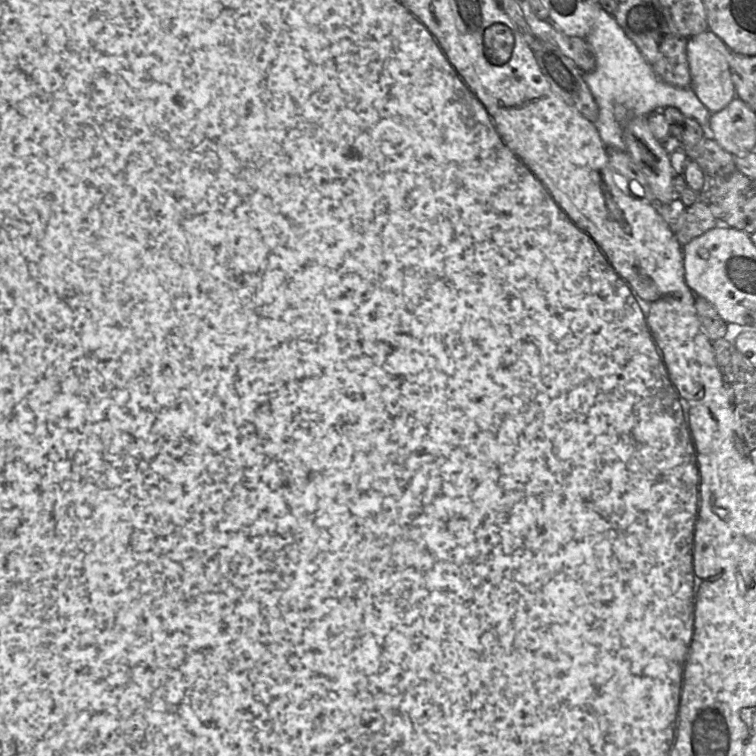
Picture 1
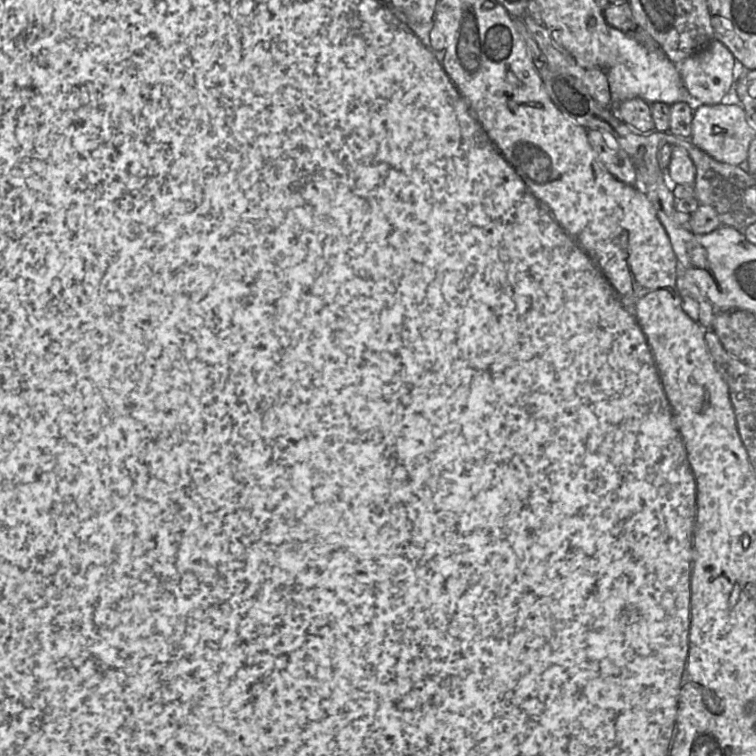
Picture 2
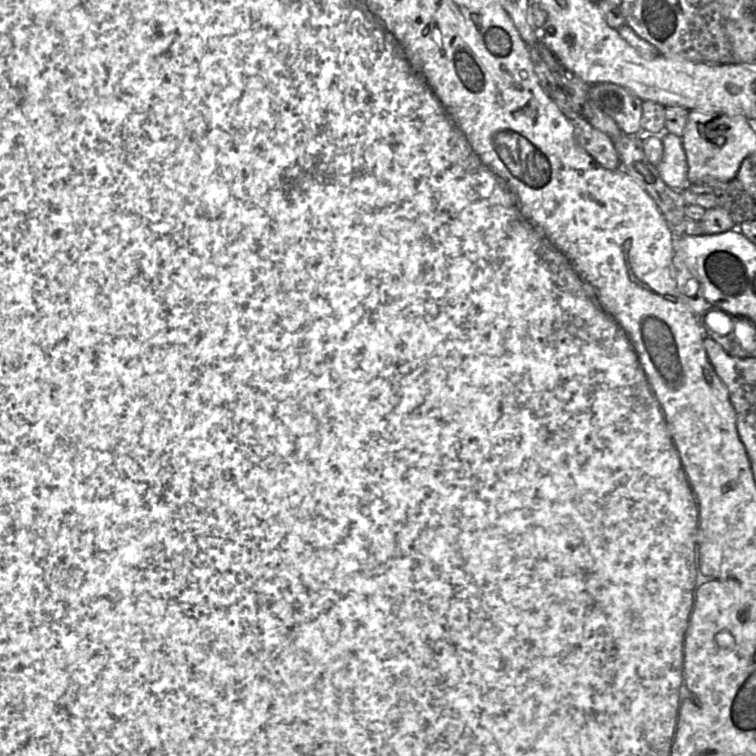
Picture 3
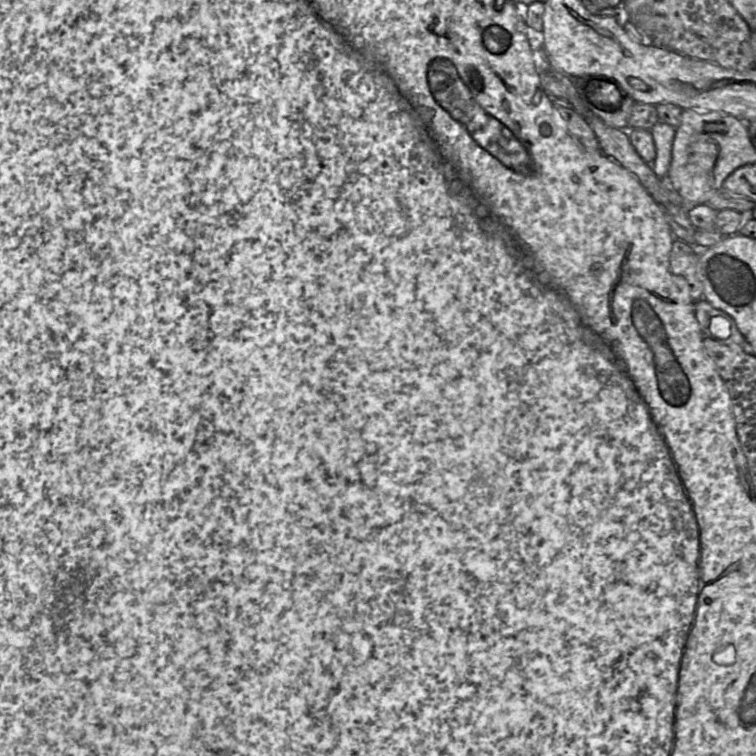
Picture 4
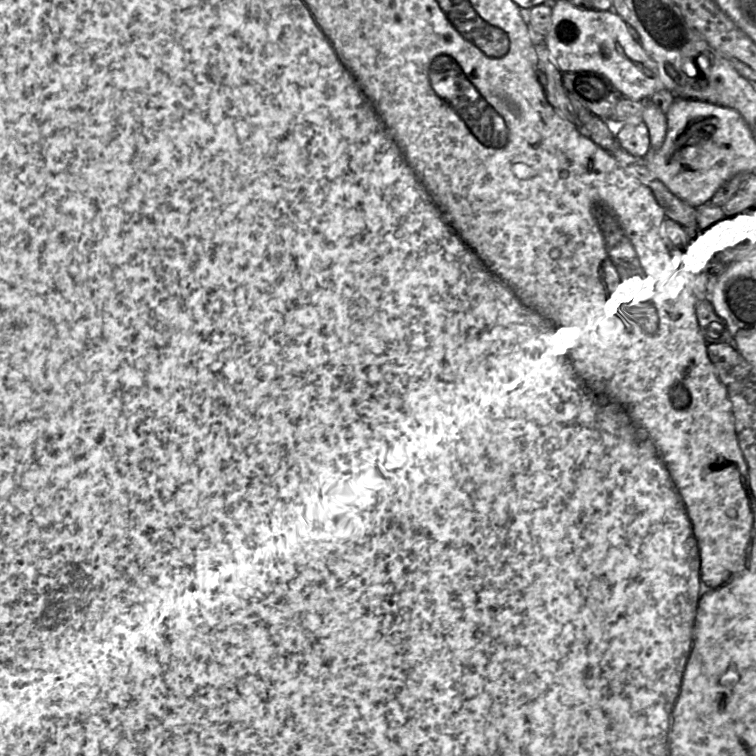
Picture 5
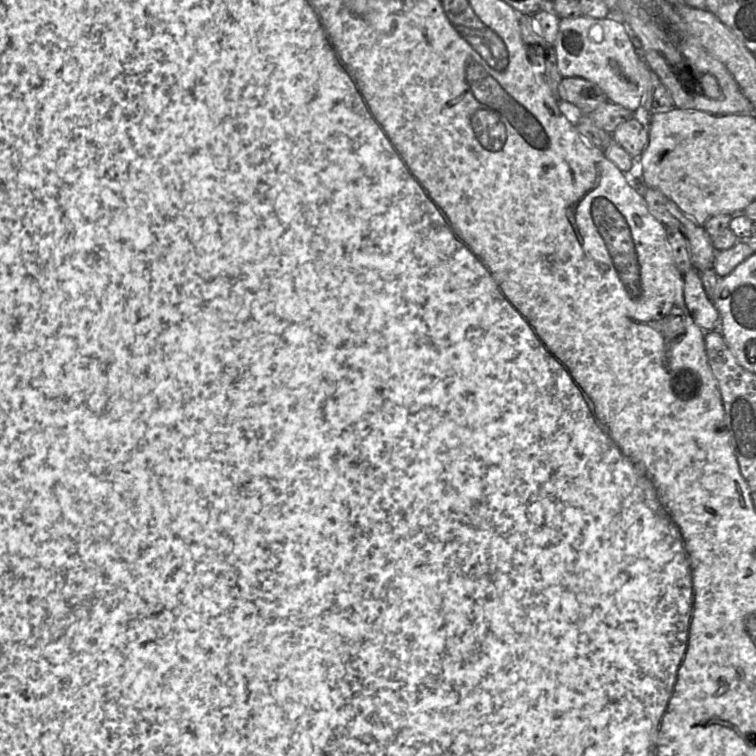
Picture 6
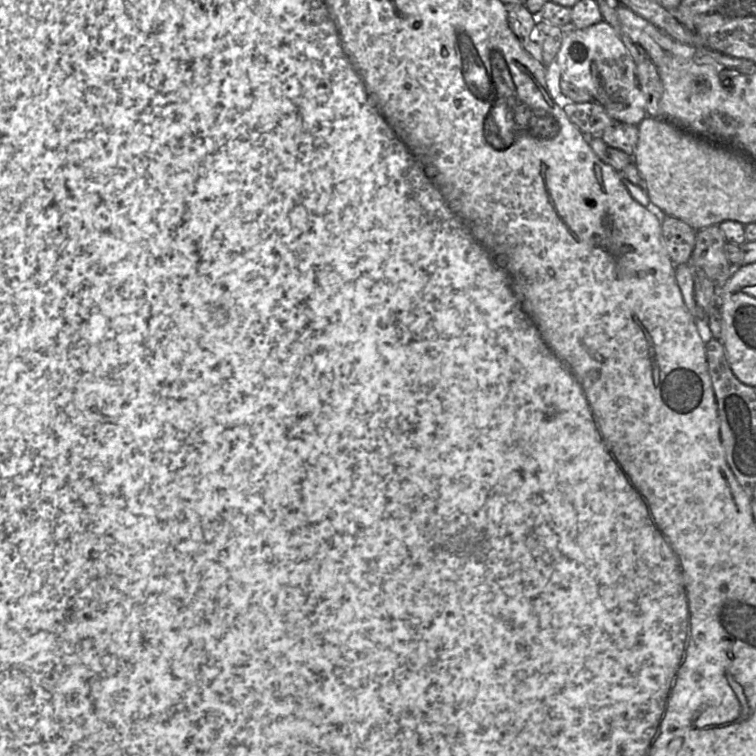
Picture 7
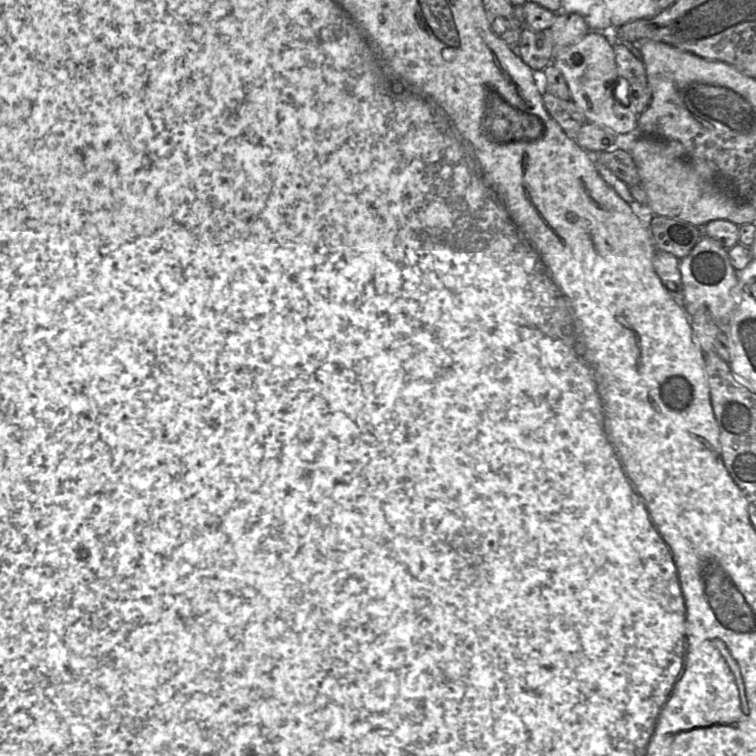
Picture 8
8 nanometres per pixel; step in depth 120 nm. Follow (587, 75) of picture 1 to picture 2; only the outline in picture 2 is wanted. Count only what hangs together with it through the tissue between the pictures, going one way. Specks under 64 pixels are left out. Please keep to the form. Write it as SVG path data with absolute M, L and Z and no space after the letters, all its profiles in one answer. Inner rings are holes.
M613 27L609 28L609 35L616 47L615 62L606 70L611 110L631 98L641 98L647 103L664 102L668 105L676 102L687 102L694 106L697 104L684 86L677 65L668 59L661 48L648 47Z

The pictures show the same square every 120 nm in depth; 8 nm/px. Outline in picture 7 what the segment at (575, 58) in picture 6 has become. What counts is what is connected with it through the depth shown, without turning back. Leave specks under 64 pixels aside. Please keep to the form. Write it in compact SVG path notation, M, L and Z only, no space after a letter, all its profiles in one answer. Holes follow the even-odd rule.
M602 20L584 29L563 29L554 71L586 90L616 123L639 125L646 116L645 98L635 76L635 63L613 27Z

